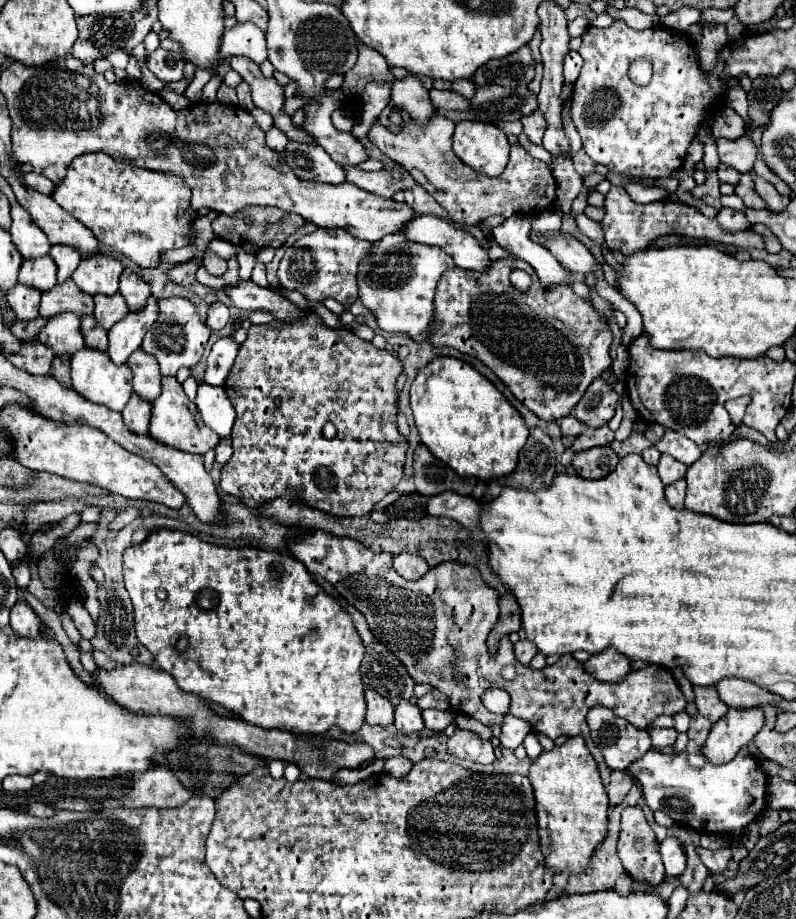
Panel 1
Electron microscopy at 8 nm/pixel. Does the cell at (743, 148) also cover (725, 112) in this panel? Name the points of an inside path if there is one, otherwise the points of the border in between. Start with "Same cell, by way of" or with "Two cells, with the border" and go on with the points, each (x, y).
Two cells, with the border (715, 139), (725, 137), (726, 139), (738, 140), (746, 134)

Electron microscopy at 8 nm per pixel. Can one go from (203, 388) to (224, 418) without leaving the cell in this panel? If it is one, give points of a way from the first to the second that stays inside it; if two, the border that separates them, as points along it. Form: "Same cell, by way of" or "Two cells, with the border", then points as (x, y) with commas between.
Same cell, by way of (214, 413)

